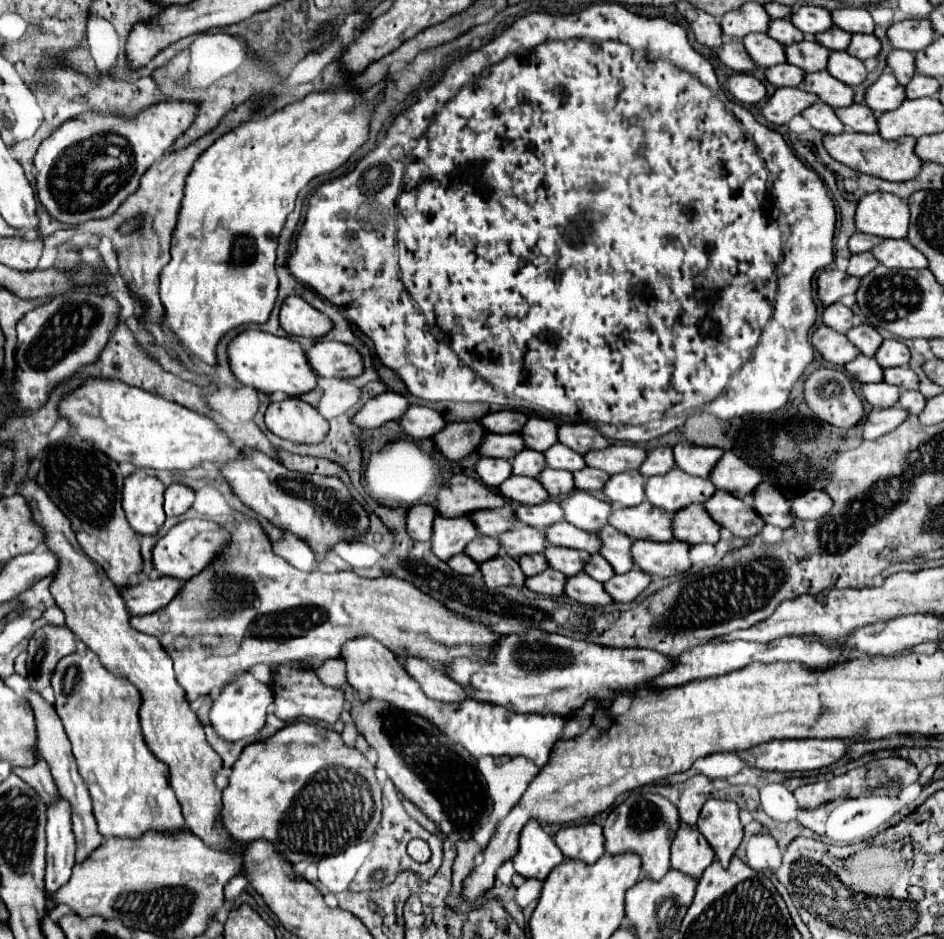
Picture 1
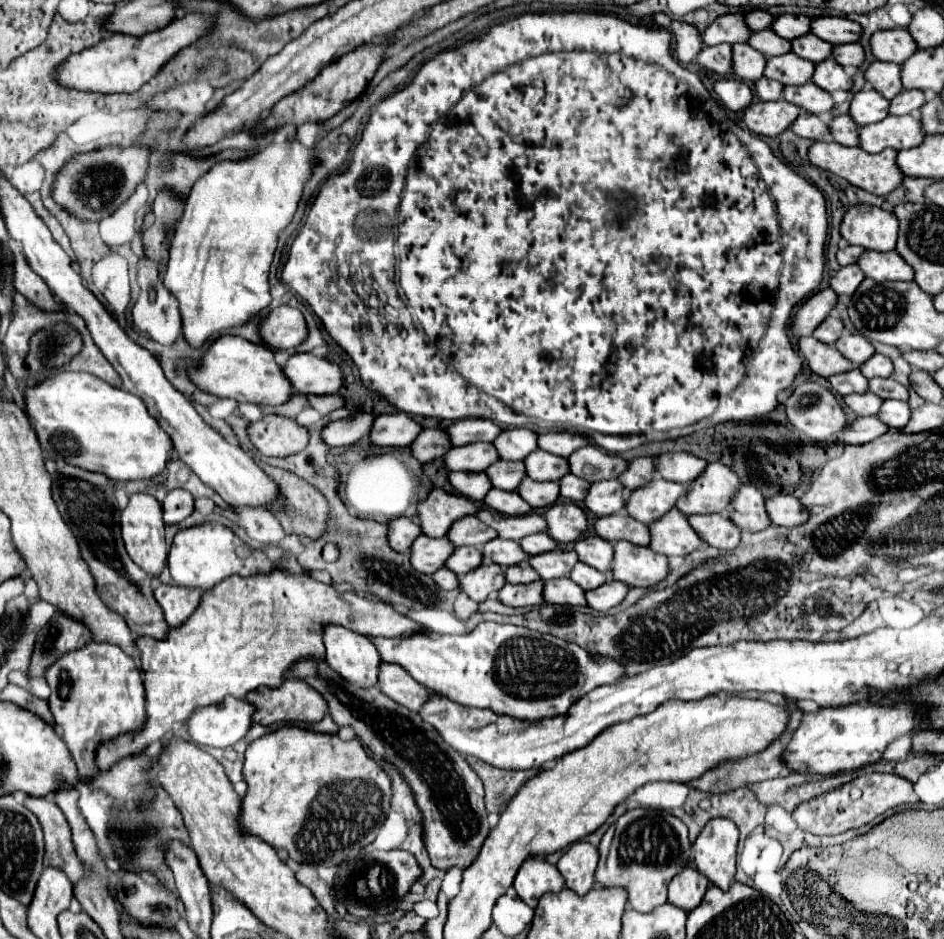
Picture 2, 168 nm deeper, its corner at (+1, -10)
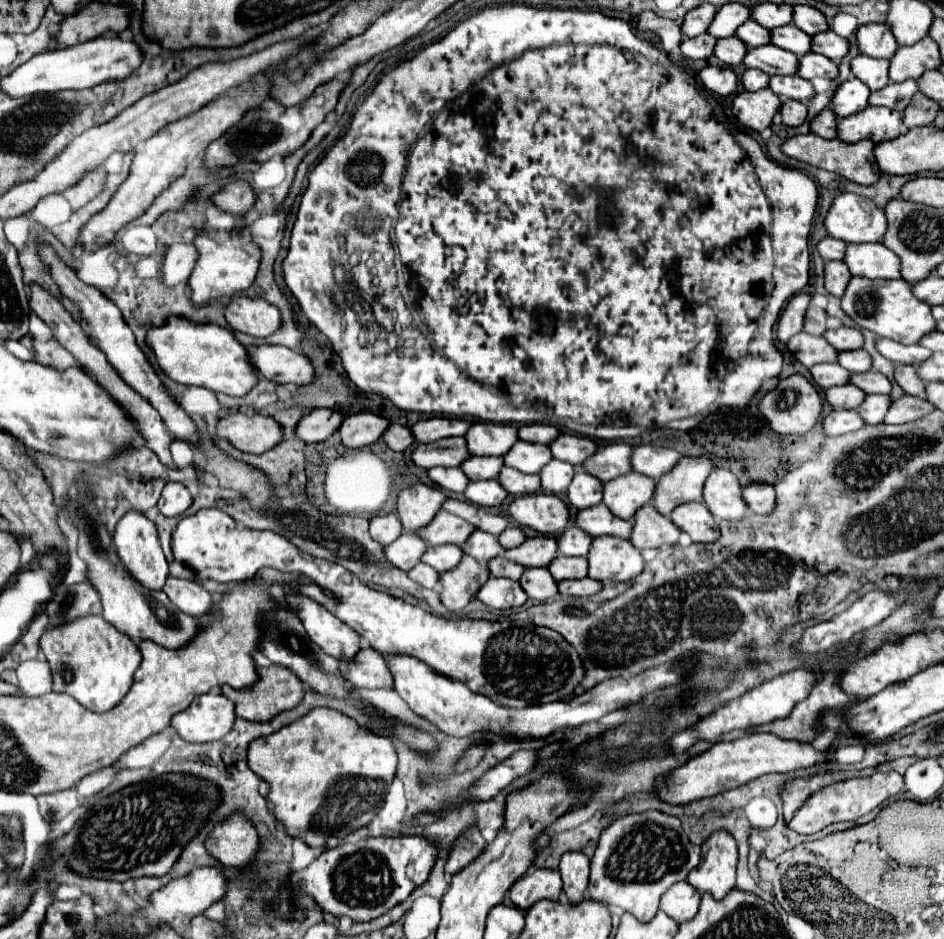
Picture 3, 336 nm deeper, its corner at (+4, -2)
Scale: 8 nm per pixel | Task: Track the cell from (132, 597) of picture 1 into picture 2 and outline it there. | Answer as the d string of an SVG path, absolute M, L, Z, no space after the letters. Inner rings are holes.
M158 585L156 599L164 609L166 621L170 627L180 627L198 607L202 591L198 587L182 587L182 585Z

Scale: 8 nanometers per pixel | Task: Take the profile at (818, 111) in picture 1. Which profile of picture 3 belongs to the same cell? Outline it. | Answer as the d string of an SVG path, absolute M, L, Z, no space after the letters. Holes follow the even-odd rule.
M785 101L779 113L783 115L783 123L787 127L799 127L807 119L807 107L805 103L799 103L799 101Z

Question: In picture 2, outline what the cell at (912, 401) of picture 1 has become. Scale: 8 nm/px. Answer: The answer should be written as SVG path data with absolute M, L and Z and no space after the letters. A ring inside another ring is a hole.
M884 401L880 411L878 411L878 419L888 425L890 429L902 429L908 419L910 419L910 407L906 401Z

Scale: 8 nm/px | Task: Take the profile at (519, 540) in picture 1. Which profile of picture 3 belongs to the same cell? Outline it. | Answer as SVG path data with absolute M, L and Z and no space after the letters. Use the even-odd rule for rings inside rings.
M475 531L467 543L463 543L463 551L481 563L489 563L503 551L503 547L499 547L499 539L495 535L487 535L487 531Z

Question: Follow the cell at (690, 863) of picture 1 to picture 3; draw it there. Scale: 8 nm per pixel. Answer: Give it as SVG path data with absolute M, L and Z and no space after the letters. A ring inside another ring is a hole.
M679 881L679 883L675 883L675 887L669 887L663 893L659 909L665 911L669 917L673 917L677 923L683 923L697 913L699 901L701 901L699 891L695 891L695 887L691 887L691 883Z

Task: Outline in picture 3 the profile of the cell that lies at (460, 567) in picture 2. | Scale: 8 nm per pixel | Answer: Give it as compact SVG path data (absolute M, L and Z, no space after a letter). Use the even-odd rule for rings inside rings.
M445 543L445 545L429 547L421 561L429 563L431 567L435 567L437 571L443 573L443 571L449 571L451 567L457 567L461 563L461 559L463 559L463 547Z

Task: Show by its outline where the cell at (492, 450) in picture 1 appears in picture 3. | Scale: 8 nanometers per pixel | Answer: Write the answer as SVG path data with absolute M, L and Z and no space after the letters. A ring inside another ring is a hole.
M447 437L439 439L437 443L419 443L413 451L413 461L419 467L431 469L431 467L459 467L463 461L467 461L471 453L467 451L465 437Z

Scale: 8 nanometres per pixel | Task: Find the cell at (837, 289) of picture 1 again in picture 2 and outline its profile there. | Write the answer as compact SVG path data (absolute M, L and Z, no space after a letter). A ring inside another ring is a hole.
M824 289L814 293L796 313L796 317L792 319L792 333L796 337L804 337L804 335L812 335L812 331L822 323L822 319L834 309L836 305L836 295L832 289Z

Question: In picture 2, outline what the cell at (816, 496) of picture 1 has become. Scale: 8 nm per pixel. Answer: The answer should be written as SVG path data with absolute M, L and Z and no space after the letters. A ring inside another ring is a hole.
M774 495L766 499L766 513L774 525L796 527L806 521L806 509L792 495Z

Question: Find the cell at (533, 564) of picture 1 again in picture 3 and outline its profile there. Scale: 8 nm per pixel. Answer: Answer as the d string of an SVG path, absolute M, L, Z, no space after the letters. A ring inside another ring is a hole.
M495 557L489 561L489 571L493 577L509 577L509 579L519 579L523 575L525 567L519 567L519 563L511 563L505 557Z

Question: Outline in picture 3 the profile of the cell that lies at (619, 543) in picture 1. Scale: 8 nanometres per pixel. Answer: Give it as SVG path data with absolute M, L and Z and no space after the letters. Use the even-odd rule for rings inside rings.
M571 523L559 537L559 555L587 557L587 551L591 549L591 543L593 543L591 535L587 535L585 531L579 531L579 527L575 527Z

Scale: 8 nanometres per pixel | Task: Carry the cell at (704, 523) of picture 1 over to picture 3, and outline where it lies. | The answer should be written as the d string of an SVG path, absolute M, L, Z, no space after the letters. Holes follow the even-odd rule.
M649 503L635 513L633 533L629 539L637 549L651 549L661 545L675 545L679 535L679 527L675 527L669 517L659 515L659 511L655 511L655 505Z

